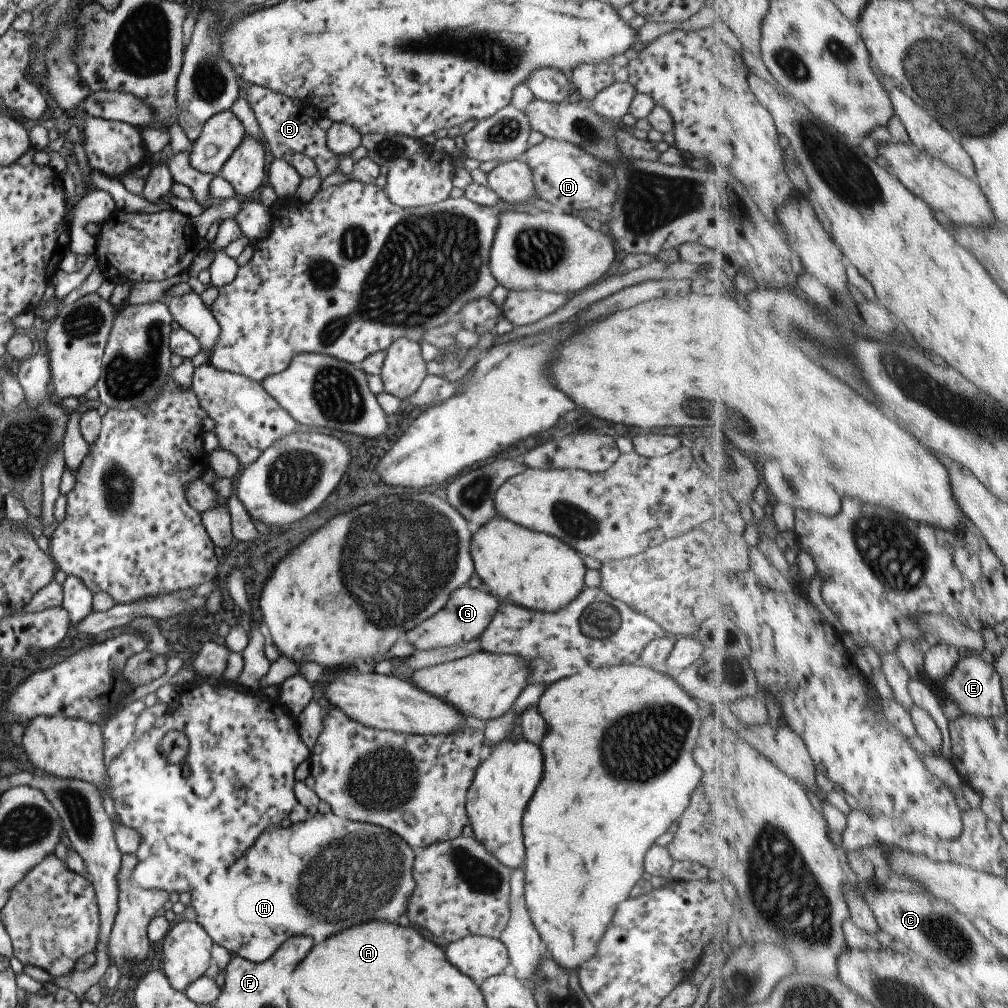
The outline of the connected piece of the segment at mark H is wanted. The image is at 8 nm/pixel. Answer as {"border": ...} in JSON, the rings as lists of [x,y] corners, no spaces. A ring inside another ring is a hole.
{"border":[[[332,811],[321,814],[316,813],[309,816],[306,820],[299,823],[291,823],[287,828],[275,824],[268,825],[260,836],[254,841],[250,848],[247,848],[242,856],[239,856],[234,864],[227,869],[213,872],[206,882],[195,888],[191,892],[191,906],[196,910],[196,921],[198,921],[208,933],[208,936],[222,948],[226,948],[228,952],[236,954],[252,961],[259,963],[273,956],[273,952],[292,934],[302,934],[306,932],[306,936],[312,936],[314,942],[322,942],[324,938],[342,932],[344,928],[350,928],[354,924],[362,924],[366,920],[388,920],[388,922],[396,922],[402,914],[405,914],[407,906],[415,889],[415,878],[413,877],[413,862],[416,852],[399,834],[387,828],[370,824],[364,821],[351,821],[336,816]]]}

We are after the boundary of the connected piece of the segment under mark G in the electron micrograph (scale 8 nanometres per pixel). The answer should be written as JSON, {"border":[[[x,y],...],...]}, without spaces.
{"border":[[[470,585],[457,588],[446,601],[446,604],[434,615],[422,621],[422,624],[411,628],[405,636],[415,651],[433,651],[444,647],[458,646],[460,643],[478,640],[479,636],[491,623],[501,600]]]}

